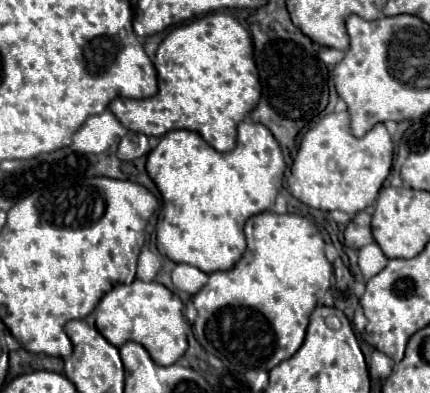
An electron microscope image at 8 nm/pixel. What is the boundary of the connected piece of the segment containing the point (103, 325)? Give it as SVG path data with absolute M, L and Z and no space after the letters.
M134 279L130 285L116 285L110 293L106 293L96 305L94 317L96 329L100 329L100 333L104 333L104 339L112 341L112 345L122 347L128 341L136 341L146 347L146 351L158 365L172 365L184 355L188 347L188 321L182 309L184 305L180 297L166 289L162 283L144 283L140 279Z

